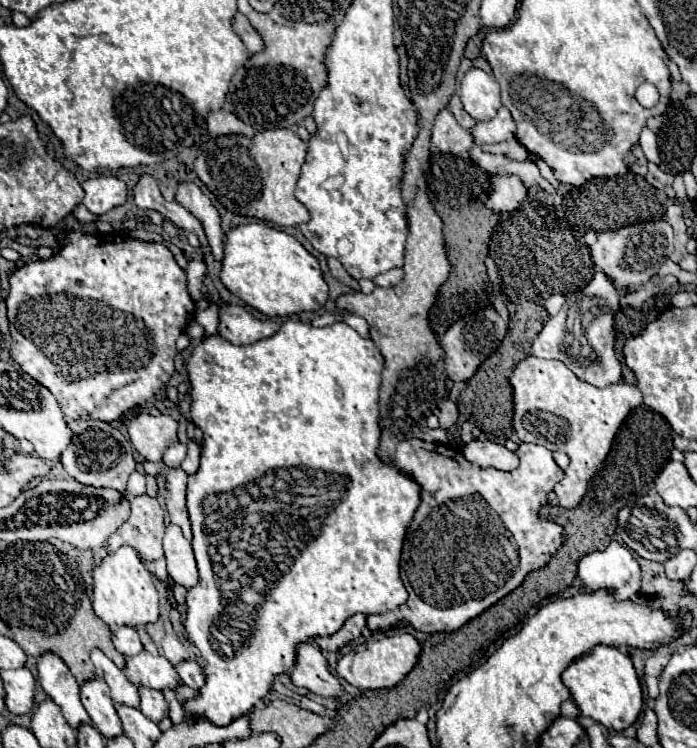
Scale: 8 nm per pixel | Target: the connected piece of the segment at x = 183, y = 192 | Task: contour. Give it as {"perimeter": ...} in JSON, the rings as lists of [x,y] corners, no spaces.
{"perimeter":[[[182,181],[182,183],[178,183],[178,189],[176,189],[176,203],[180,203],[184,209],[188,209],[202,223],[208,243],[212,247],[212,255],[216,261],[220,261],[224,233],[220,227],[220,213],[212,205],[212,201],[200,191],[198,185],[194,185],[190,181]]]}

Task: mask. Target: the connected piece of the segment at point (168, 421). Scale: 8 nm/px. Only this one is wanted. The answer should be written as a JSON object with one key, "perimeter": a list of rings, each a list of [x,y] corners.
{"perimeter":[[[140,413],[140,415],[136,415],[136,417],[128,423],[130,441],[132,441],[132,445],[136,447],[136,451],[138,451],[146,461],[160,461],[164,449],[178,443],[176,431],[178,431],[178,423],[176,423],[170,415],[158,415],[158,417],[154,417],[154,415],[148,415],[148,413]]]}

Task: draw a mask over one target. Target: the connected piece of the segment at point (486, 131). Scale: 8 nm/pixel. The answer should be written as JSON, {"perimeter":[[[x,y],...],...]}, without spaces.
{"perimeter":[[[502,107],[494,119],[486,123],[476,123],[472,129],[468,129],[468,133],[478,145],[494,145],[512,139],[516,135],[516,125],[510,111]]]}

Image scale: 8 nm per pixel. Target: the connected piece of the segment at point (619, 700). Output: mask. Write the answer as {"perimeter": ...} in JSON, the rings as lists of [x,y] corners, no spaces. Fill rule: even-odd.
{"perimeter":[[[596,645],[590,653],[580,655],[562,673],[564,685],[572,693],[572,701],[578,705],[580,713],[602,723],[606,729],[624,731],[630,727],[642,711],[642,687],[638,685],[638,675],[628,655],[616,647]]]}

